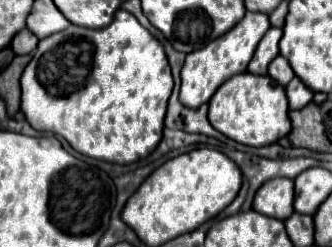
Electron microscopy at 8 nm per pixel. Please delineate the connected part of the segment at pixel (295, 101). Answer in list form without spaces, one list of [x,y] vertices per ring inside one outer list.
[[[295,76],[287,84],[287,98],[289,98],[289,108],[303,108],[313,100],[313,92]]]

